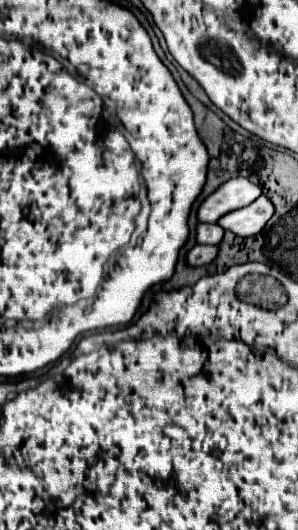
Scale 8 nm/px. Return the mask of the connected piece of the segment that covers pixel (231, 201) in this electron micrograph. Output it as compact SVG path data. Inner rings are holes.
M233 178L203 200L197 218L199 222L217 222L221 216L239 210L243 206L249 206L261 194L263 194L261 188L249 182L247 178Z

